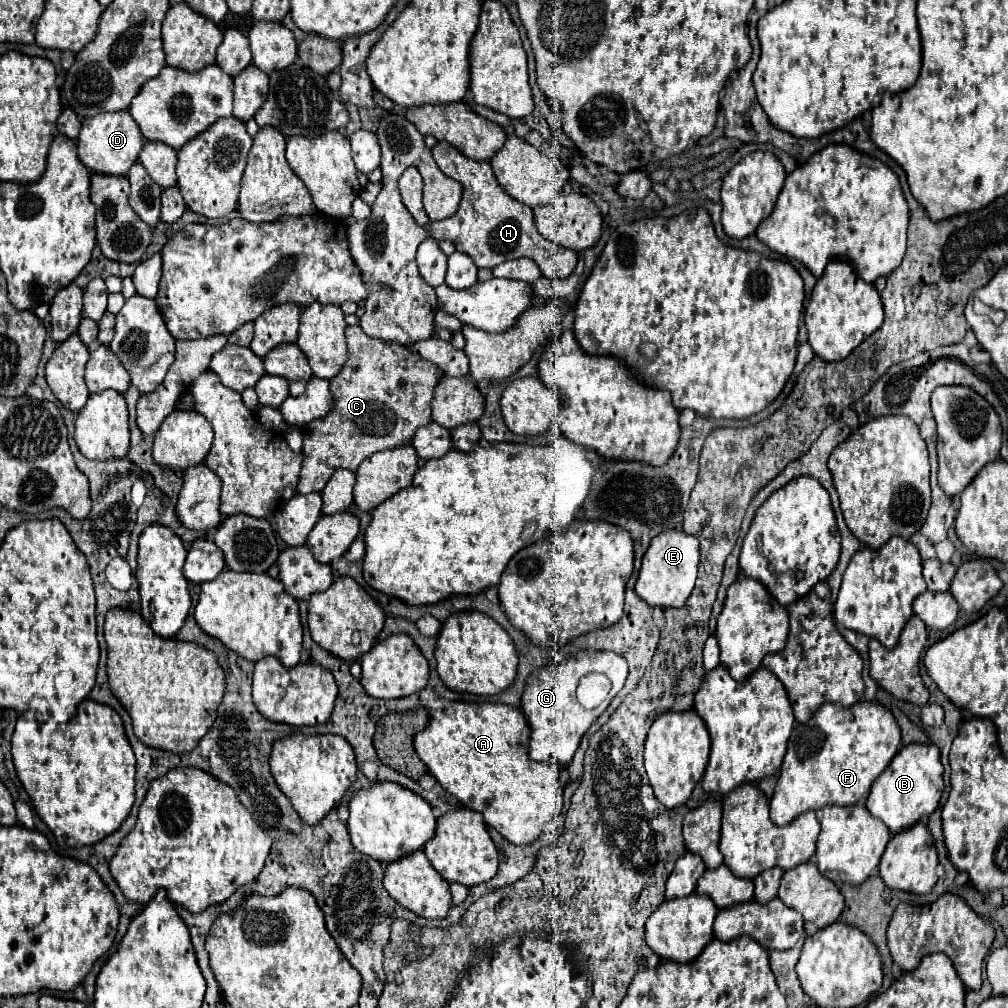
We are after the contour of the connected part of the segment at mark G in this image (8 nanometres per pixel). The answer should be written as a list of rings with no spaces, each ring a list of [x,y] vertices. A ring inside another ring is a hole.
[[[580,651],[578,655],[570,657],[566,663],[558,665],[558,669],[546,667],[536,673],[532,673],[526,681],[526,689],[522,695],[522,711],[532,727],[532,739],[530,739],[530,757],[534,761],[548,761],[558,767],[568,767],[576,749],[580,747],[580,741],[584,733],[590,729],[590,725],[606,711],[614,695],[622,689],[628,675],[628,665],[620,655],[614,655],[612,651]],[[588,673],[604,673],[612,681],[612,691],[608,699],[594,711],[586,711],[576,697],[578,681]]]

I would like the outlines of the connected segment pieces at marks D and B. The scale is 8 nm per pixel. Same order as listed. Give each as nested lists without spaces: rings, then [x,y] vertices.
[[[128,111],[100,113],[96,117],[88,117],[82,121],[82,129],[78,137],[78,157],[80,157],[80,163],[90,173],[124,177],[128,169],[136,163],[142,145],[144,145],[144,137],[140,133],[140,127],[128,115]]]
[[[904,745],[884,769],[884,773],[874,779],[866,807],[876,819],[886,823],[890,833],[896,835],[904,827],[926,819],[938,807],[944,789],[942,773],[944,767],[940,763],[940,749],[936,745]]]

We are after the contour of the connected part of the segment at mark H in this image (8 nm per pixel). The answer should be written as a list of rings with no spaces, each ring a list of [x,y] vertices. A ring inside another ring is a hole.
[[[438,141],[432,149],[434,159],[440,167],[440,171],[452,179],[456,179],[462,189],[462,201],[458,211],[444,219],[444,221],[436,221],[430,223],[428,215],[422,207],[422,187],[420,187],[420,171],[416,167],[408,167],[398,185],[400,185],[400,195],[402,195],[402,203],[406,205],[406,209],[412,213],[414,221],[418,225],[430,225],[430,233],[434,239],[442,241],[442,239],[450,239],[456,245],[456,251],[470,255],[470,259],[476,263],[476,267],[488,267],[494,269],[496,265],[508,261],[508,259],[518,259],[518,257],[528,257],[532,261],[536,261],[536,265],[542,269],[542,275],[546,275],[548,279],[566,279],[578,261],[576,251],[560,247],[556,243],[552,243],[550,239],[544,239],[534,225],[534,215],[532,209],[526,207],[524,203],[512,199],[504,189],[500,189],[492,167],[488,161],[474,161],[468,159],[466,155],[462,155],[458,149],[454,149],[452,145]]]

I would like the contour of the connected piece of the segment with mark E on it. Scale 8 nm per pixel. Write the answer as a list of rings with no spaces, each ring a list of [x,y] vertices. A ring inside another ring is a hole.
[[[682,529],[664,531],[656,539],[652,539],[652,545],[648,547],[642,559],[640,575],[636,581],[636,593],[650,607],[662,609],[684,607],[696,583],[696,569],[698,569],[698,539],[694,535],[684,533]]]

